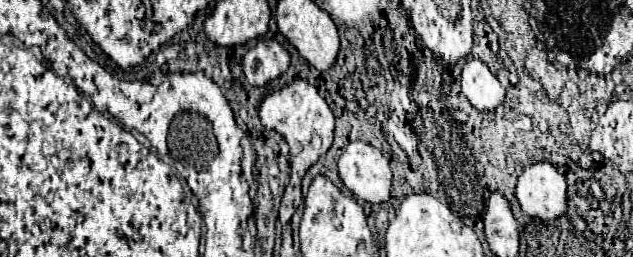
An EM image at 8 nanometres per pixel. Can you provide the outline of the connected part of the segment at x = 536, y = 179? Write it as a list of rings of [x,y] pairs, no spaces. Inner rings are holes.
[[[547,161],[523,169],[517,179],[515,195],[529,217],[539,217],[543,221],[561,217],[567,207],[567,183]]]

